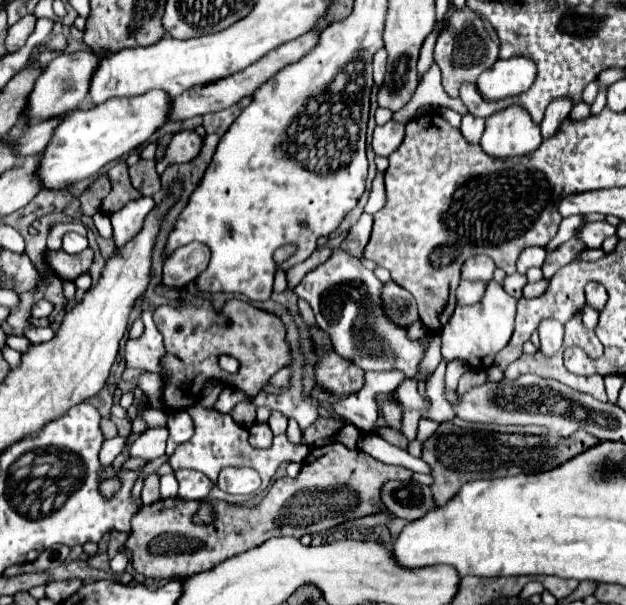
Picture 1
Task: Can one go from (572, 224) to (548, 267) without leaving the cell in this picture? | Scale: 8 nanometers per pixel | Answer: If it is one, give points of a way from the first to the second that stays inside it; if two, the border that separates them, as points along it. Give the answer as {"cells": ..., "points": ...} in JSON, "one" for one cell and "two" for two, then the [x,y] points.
{"cells":"two","points":[[547,251],[557,248],[558,246],[561,246],[564,242],[567,242],[568,240],[571,240],[573,237],[575,237]]}

